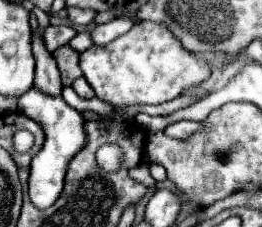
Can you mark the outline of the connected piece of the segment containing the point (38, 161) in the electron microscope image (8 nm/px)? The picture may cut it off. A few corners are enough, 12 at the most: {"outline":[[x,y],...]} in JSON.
{"outline":[[37,89],[17,111],[47,137],[31,161],[29,199],[47,209],[67,163],[87,145],[85,119]]}

